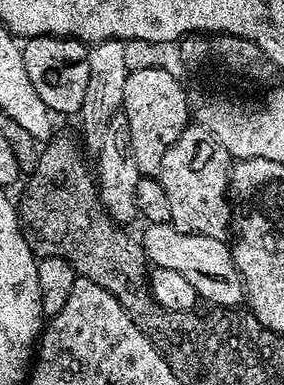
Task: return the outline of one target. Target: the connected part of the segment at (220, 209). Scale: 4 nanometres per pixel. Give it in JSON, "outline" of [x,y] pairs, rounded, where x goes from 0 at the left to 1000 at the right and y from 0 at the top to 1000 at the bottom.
{"outline":[[[669,325],[623,366],[574,397],[574,429],[560,447],[560,462],[574,481],[574,494],[588,501],[595,530],[602,532],[602,564],[595,577],[637,600],[687,605],[690,610],[761,610],[782,608],[778,597],[803,592],[813,579],[813,530],[806,512],[806,449],[810,405],[764,371],[764,358],[750,353],[722,330],[704,325]]]}

